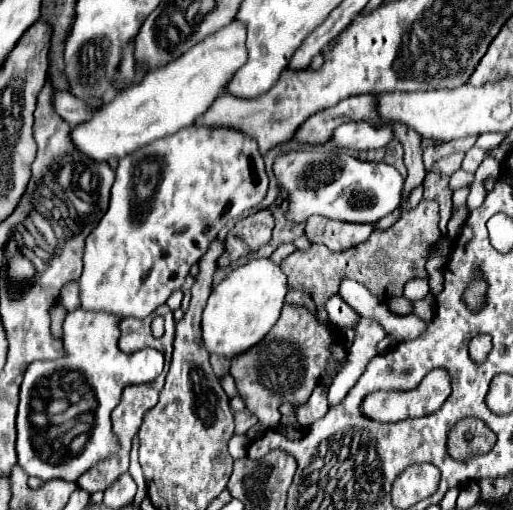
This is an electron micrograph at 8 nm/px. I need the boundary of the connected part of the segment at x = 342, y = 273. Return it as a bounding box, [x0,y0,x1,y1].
[280,200,441,325]

